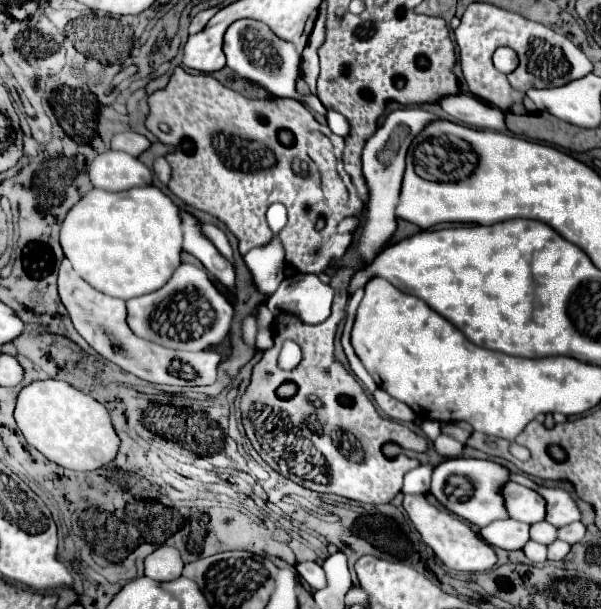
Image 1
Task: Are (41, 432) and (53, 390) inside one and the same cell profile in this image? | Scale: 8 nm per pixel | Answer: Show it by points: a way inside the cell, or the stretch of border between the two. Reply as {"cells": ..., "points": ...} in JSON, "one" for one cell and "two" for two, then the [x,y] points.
{"cells":"one","points":[[41,410]]}

